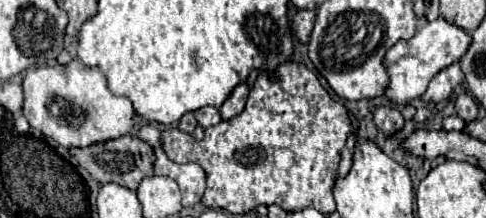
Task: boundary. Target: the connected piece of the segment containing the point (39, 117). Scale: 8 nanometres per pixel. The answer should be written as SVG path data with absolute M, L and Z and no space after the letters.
M79 61L55 67L29 69L23 77L23 109L29 125L63 147L87 147L91 143L117 139L133 129L133 105L127 97L109 91L99 69L83 67Z

